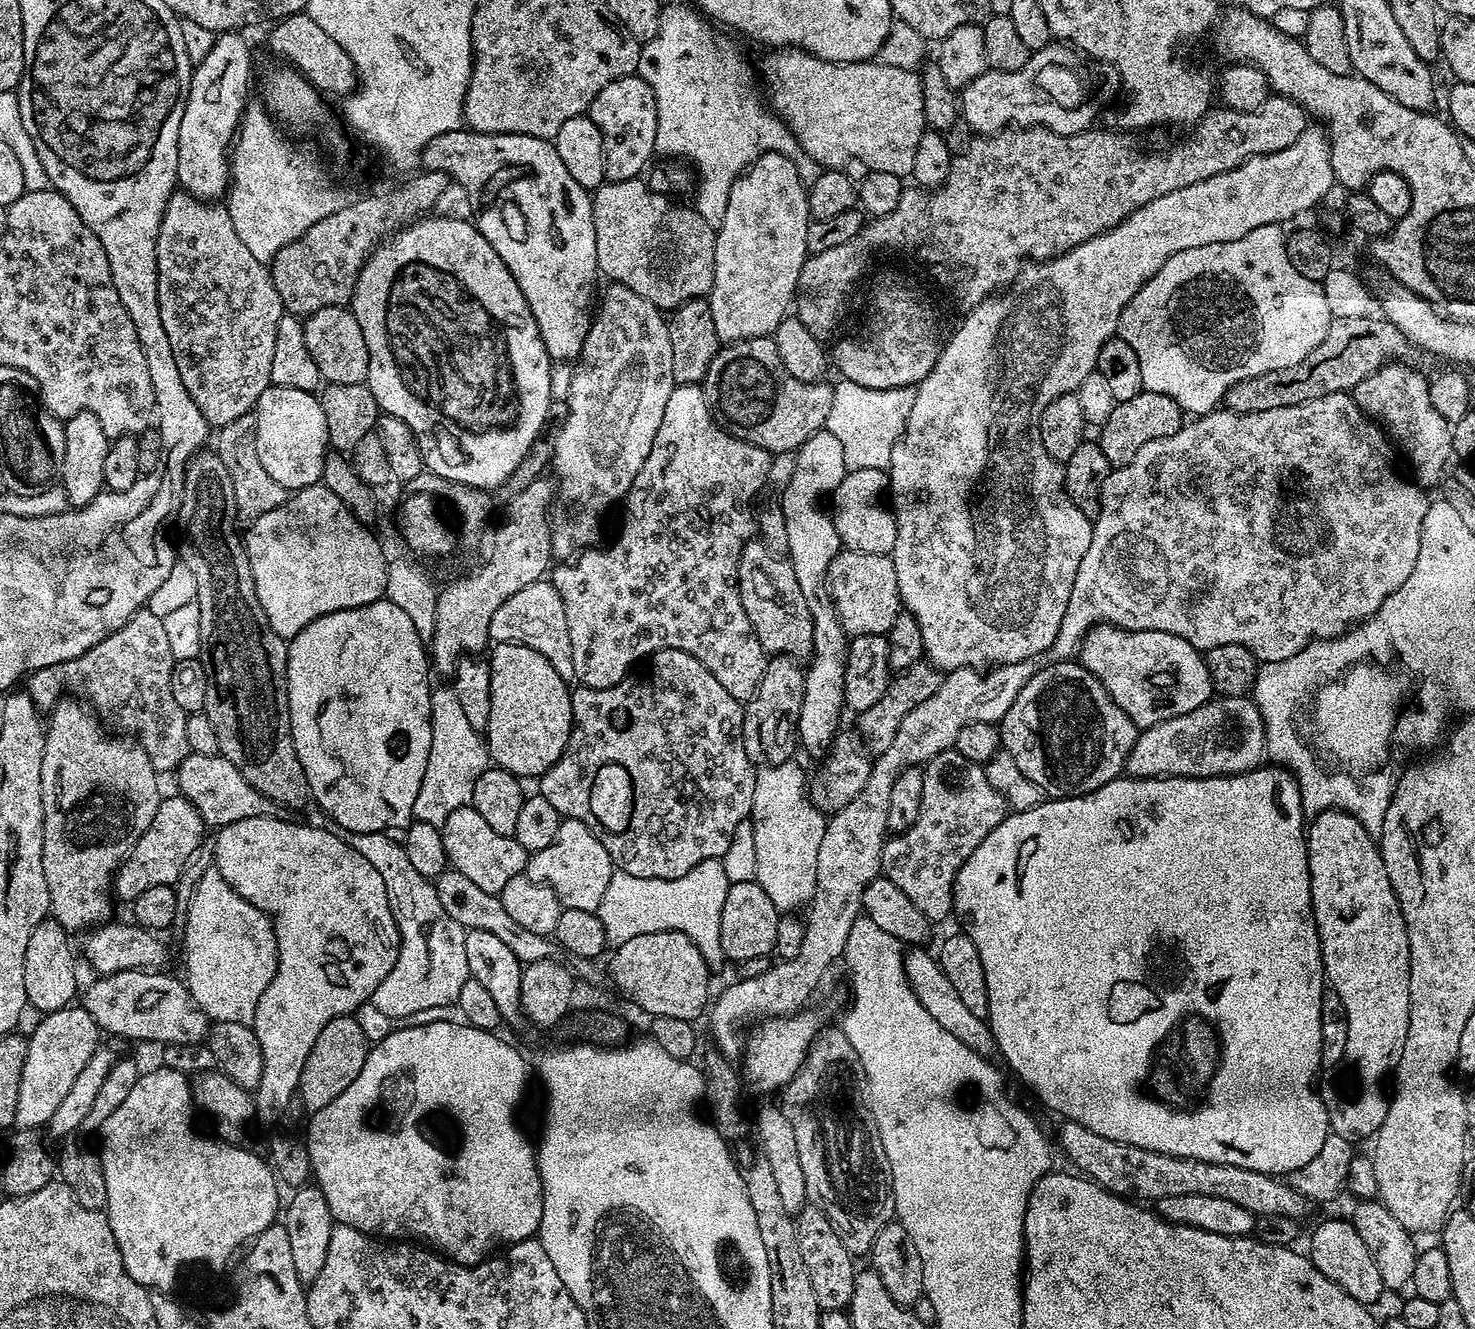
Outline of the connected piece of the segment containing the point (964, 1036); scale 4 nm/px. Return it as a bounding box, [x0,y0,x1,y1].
[904,946,997,1057]

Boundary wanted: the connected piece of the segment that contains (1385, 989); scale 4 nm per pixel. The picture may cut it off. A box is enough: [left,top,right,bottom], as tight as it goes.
[1306,810,1410,1142]

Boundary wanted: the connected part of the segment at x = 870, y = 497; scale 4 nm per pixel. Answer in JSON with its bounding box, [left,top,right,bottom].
[830,468,896,556]

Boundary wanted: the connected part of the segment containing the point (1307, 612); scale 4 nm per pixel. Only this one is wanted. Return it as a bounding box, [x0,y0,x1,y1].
[1047,392,1430,664]

